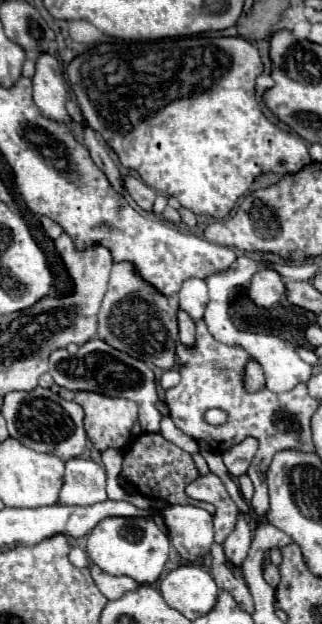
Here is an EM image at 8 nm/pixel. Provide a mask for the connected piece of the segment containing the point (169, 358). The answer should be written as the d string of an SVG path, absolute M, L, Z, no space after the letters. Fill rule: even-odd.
M113 263L109 289L99 309L99 337L111 347L141 359L147 365L171 369L175 365L175 343L179 339L175 313L177 311L169 307L169 299L147 283L133 263Z

